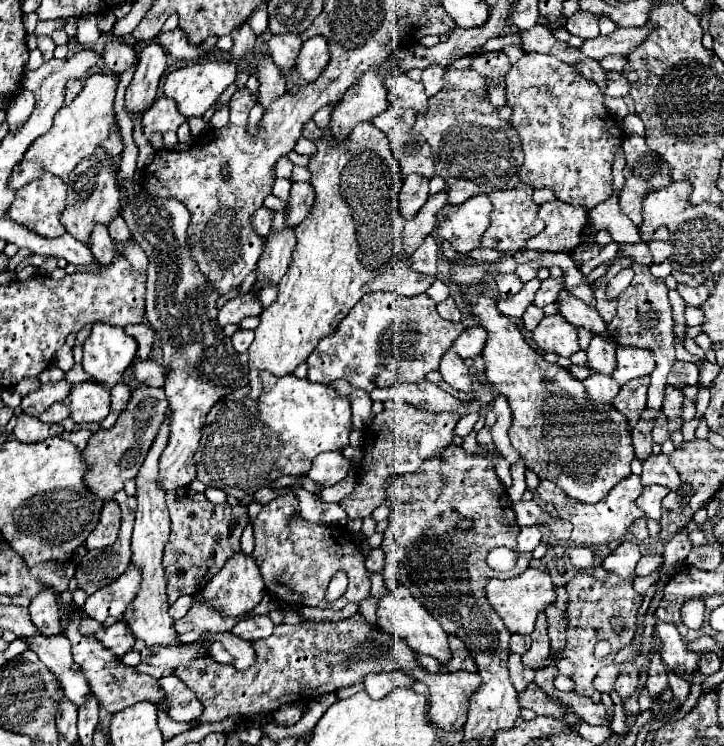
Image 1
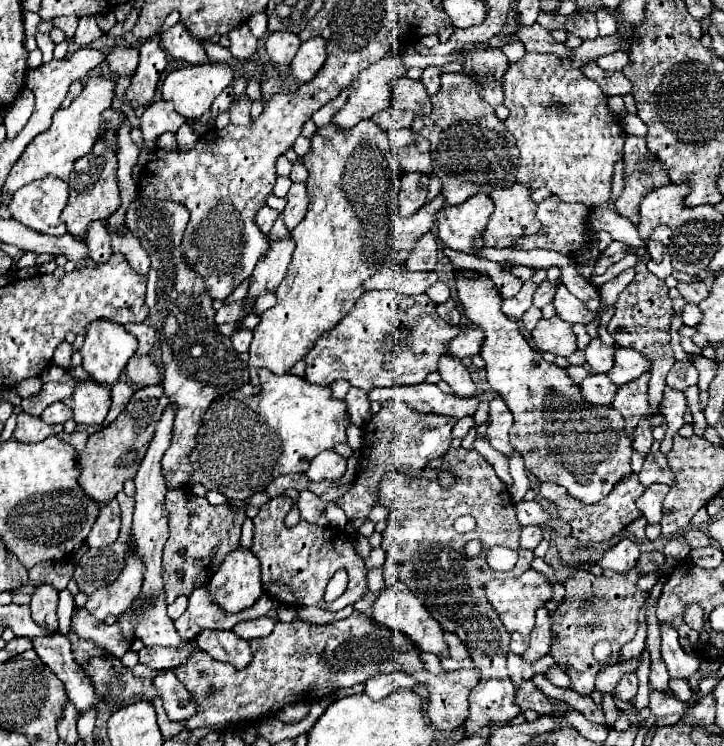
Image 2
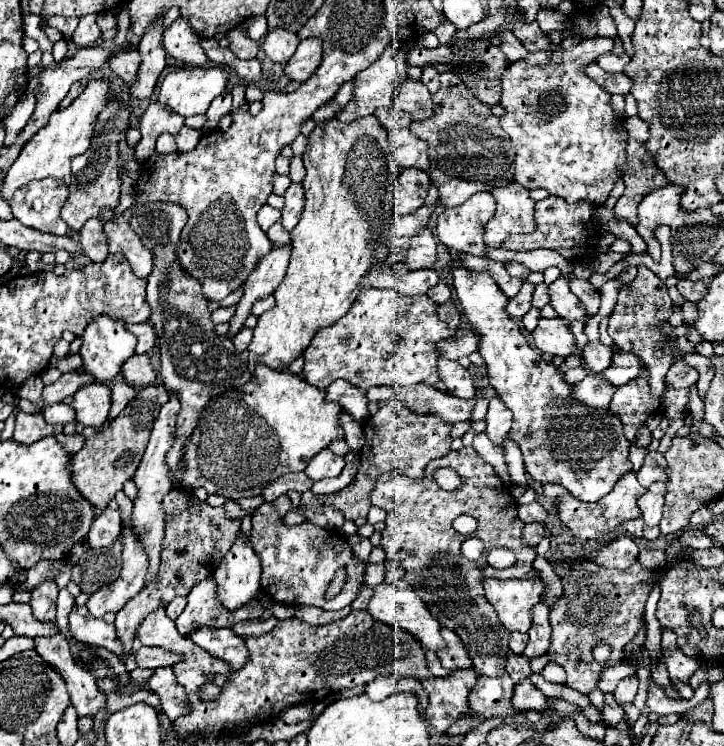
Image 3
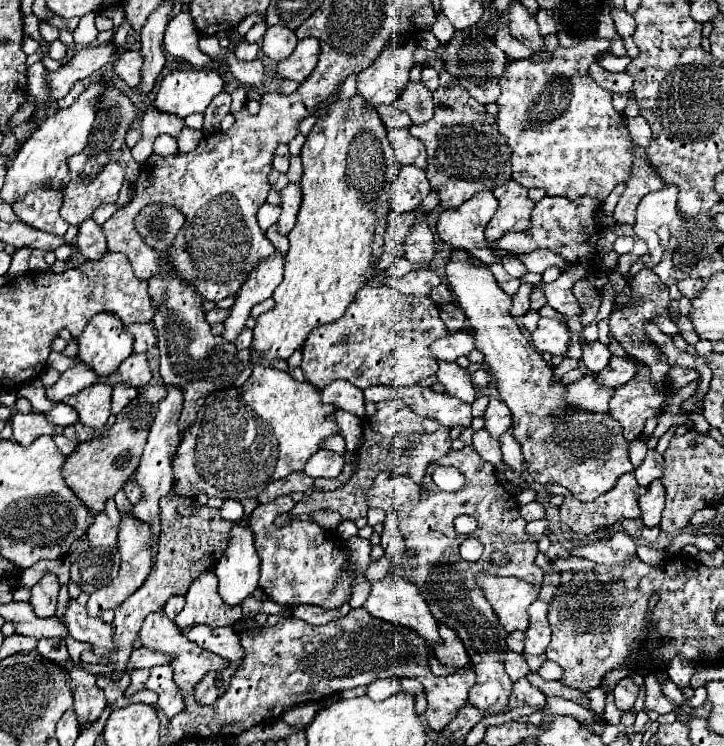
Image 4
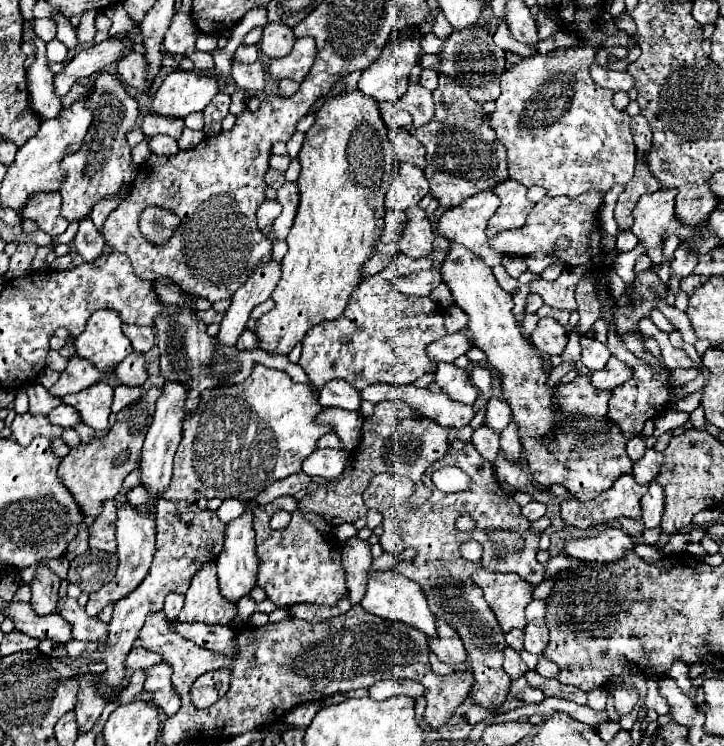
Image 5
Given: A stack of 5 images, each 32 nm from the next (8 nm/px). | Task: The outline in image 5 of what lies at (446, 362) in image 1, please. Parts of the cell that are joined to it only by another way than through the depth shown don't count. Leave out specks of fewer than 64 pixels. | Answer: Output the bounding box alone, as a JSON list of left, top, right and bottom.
[436,364,476,404]

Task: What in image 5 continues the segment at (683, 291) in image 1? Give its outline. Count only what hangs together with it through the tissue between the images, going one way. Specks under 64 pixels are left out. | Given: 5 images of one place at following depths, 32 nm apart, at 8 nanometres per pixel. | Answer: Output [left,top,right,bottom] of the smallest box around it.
[680,274,702,296]

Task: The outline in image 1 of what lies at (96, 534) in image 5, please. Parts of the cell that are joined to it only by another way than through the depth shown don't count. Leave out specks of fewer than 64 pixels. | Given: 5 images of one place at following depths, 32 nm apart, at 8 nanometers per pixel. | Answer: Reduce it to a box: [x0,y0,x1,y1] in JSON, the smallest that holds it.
[86,500,120,550]

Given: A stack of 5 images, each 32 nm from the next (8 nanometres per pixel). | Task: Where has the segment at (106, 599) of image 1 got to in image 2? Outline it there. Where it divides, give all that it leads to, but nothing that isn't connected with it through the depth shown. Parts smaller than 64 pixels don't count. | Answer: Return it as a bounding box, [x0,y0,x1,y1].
[84,544,144,622]

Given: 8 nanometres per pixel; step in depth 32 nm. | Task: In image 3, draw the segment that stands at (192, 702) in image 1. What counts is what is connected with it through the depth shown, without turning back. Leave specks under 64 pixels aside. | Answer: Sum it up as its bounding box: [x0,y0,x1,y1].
[148,668,190,720]

